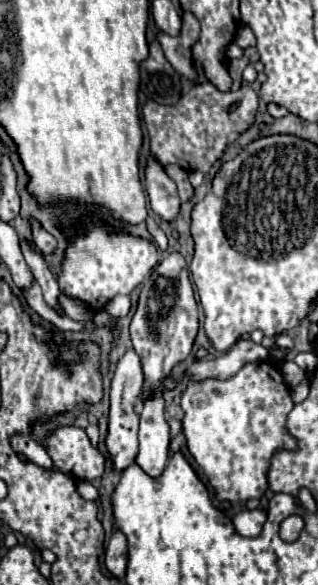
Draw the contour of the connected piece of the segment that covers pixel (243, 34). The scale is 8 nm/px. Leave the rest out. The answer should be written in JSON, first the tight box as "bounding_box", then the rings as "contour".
{"bounding_box":[234,25,256,49],"contour":[[[240,25],[238,27],[238,35],[236,35],[236,41],[234,41],[236,45],[240,45],[242,49],[246,49],[246,47],[250,47],[250,45],[256,45],[256,37],[254,37],[254,33],[246,27],[246,25]]]}

